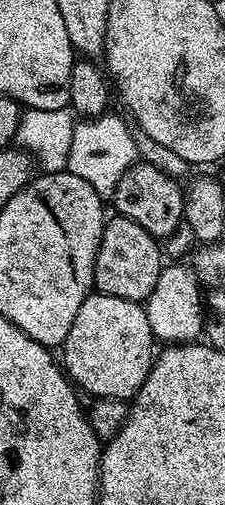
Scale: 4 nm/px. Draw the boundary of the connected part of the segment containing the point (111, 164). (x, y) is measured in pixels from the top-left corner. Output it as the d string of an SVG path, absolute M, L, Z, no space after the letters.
M108 111L101 117L80 120L73 131L73 144L69 146L66 172L77 175L77 179L85 179L85 183L104 199L114 198L115 188L127 170L140 160L131 125L128 118L123 117Z

